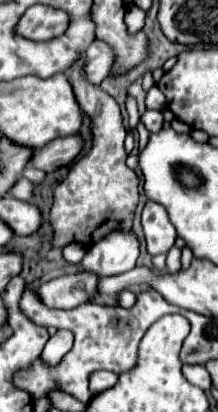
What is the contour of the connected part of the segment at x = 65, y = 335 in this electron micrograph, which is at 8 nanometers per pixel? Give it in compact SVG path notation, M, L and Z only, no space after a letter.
M61 329L47 341L41 359L49 365L57 365L71 347L73 347L73 333L69 329Z

